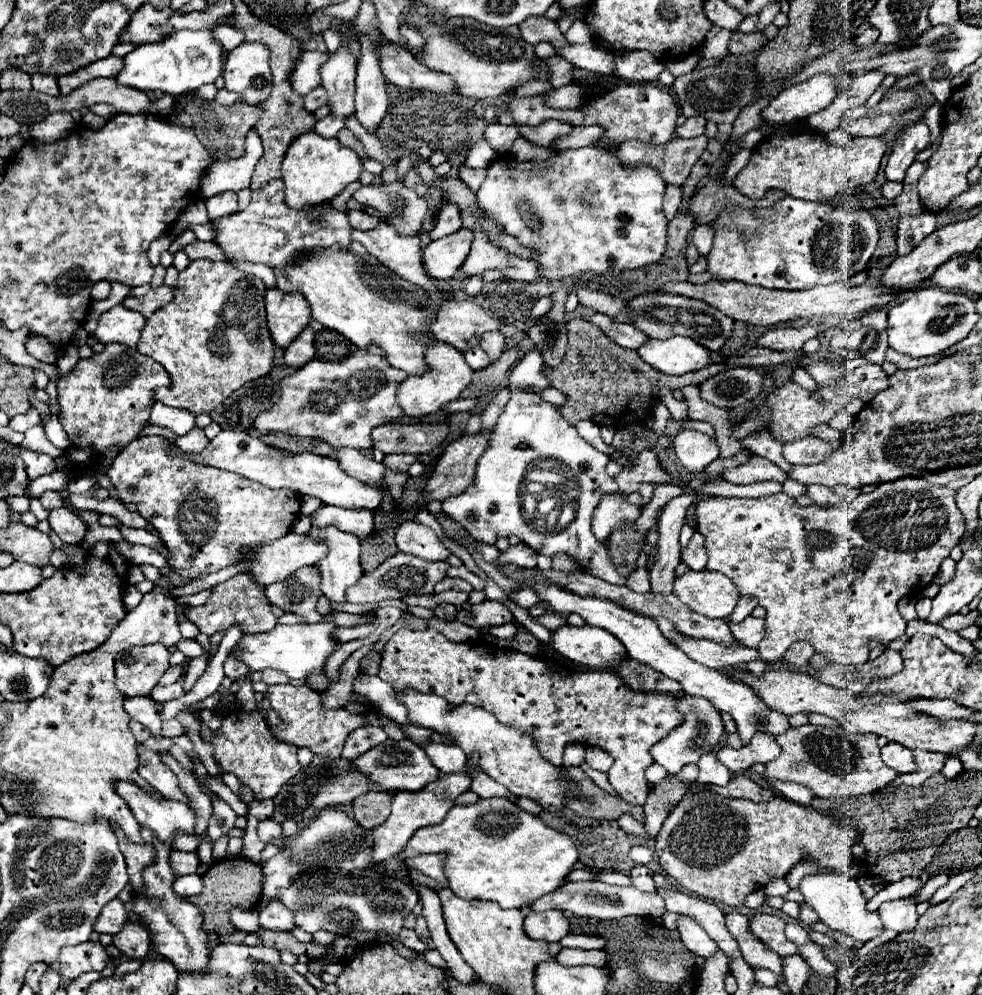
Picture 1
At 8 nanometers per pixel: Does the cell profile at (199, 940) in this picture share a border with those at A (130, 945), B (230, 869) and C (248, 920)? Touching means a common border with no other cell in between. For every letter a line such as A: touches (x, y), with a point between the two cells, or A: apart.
A: touches (150, 934)
B: touches (201, 915)
C: apart

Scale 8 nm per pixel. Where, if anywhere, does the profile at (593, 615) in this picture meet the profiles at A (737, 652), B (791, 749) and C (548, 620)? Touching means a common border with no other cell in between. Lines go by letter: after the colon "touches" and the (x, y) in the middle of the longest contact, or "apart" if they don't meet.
A: touches (684, 651)
B: touches (783, 732)
C: touches (557, 612)

